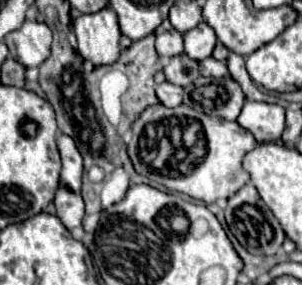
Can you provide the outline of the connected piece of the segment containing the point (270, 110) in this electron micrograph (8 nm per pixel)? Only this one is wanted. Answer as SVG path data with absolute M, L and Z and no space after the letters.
M246 102L238 120L242 128L252 132L256 142L278 142L284 132L284 108L268 102Z

